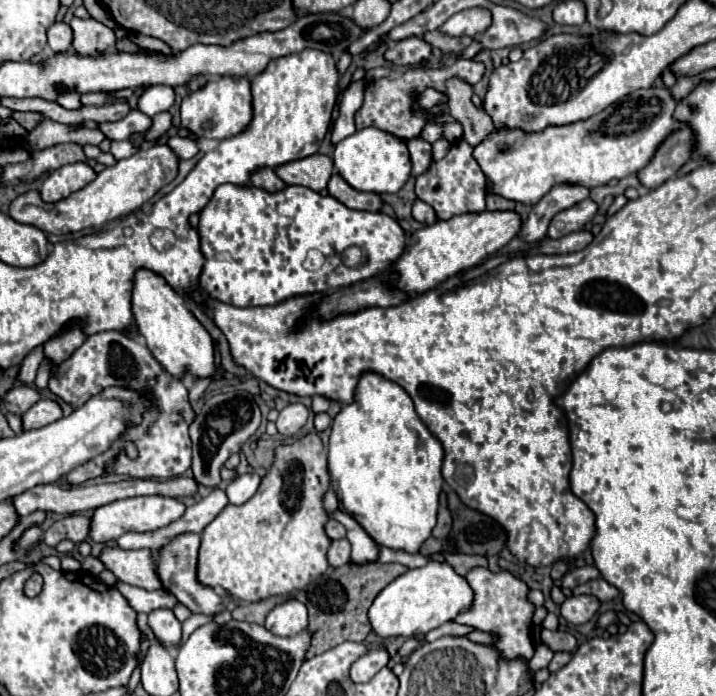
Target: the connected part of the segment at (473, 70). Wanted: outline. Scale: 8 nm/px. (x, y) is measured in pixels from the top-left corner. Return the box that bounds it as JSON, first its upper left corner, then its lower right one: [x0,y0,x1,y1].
[356,59,486,139]

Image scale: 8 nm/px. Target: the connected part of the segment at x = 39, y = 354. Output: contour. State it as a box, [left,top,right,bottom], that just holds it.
[18,345,44,383]

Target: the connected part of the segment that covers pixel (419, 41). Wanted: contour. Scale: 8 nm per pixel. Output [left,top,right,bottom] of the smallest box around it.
[384,37,432,65]

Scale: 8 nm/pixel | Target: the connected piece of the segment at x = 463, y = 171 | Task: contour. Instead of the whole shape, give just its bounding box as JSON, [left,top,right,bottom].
[416,139,486,219]

